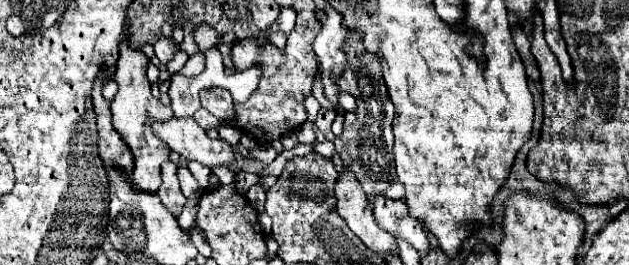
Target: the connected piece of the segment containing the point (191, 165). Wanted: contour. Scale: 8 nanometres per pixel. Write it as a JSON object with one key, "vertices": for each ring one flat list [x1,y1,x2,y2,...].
{"vertices":[[189,161,189,163,187,163,187,169,189,169,191,175,199,181,201,187,207,187,207,183,209,183,209,175,211,175,211,169,209,169,209,167,205,167,205,165,197,163,197,161]]}

